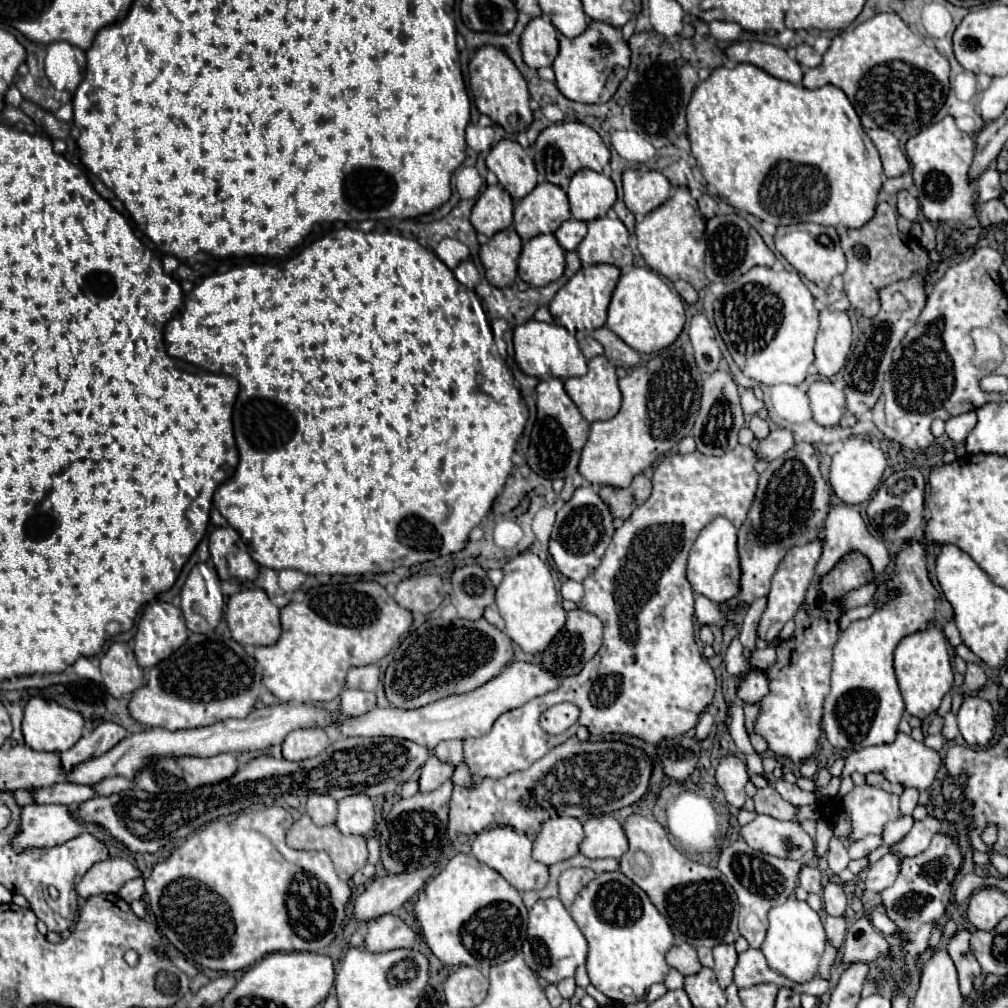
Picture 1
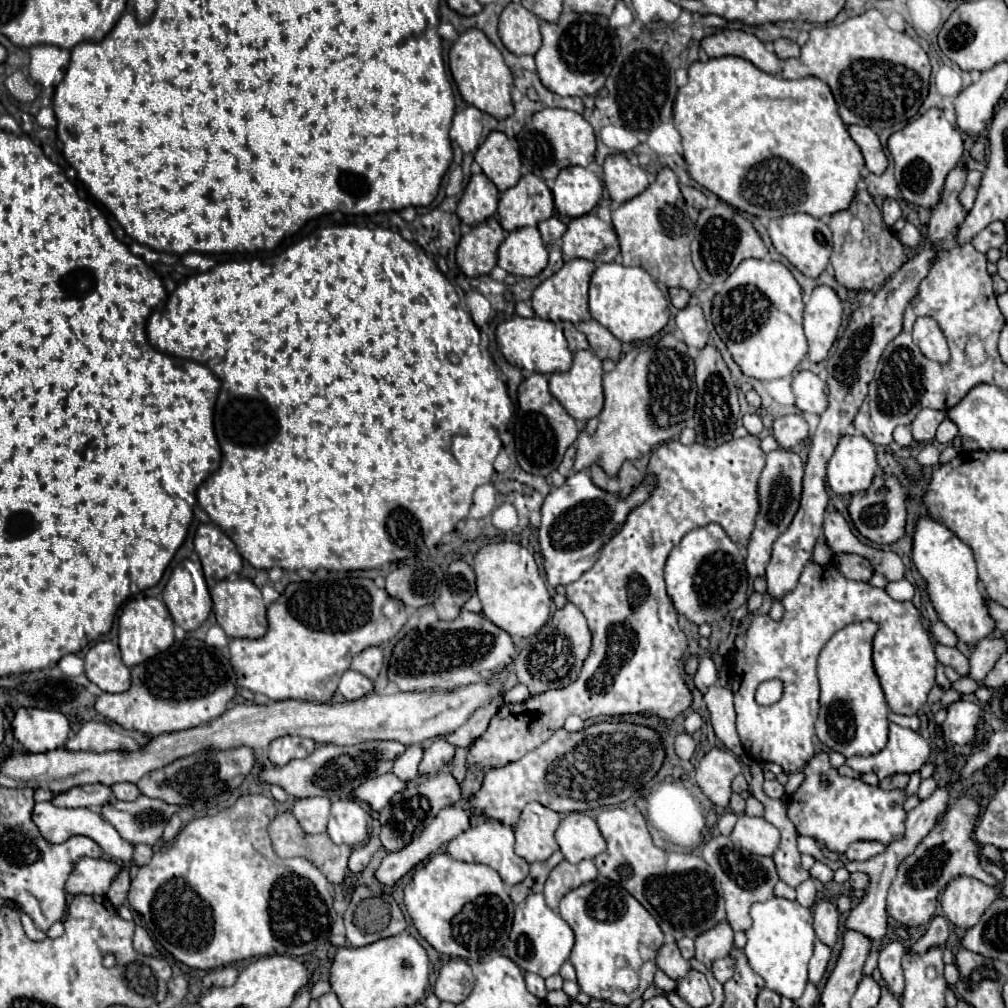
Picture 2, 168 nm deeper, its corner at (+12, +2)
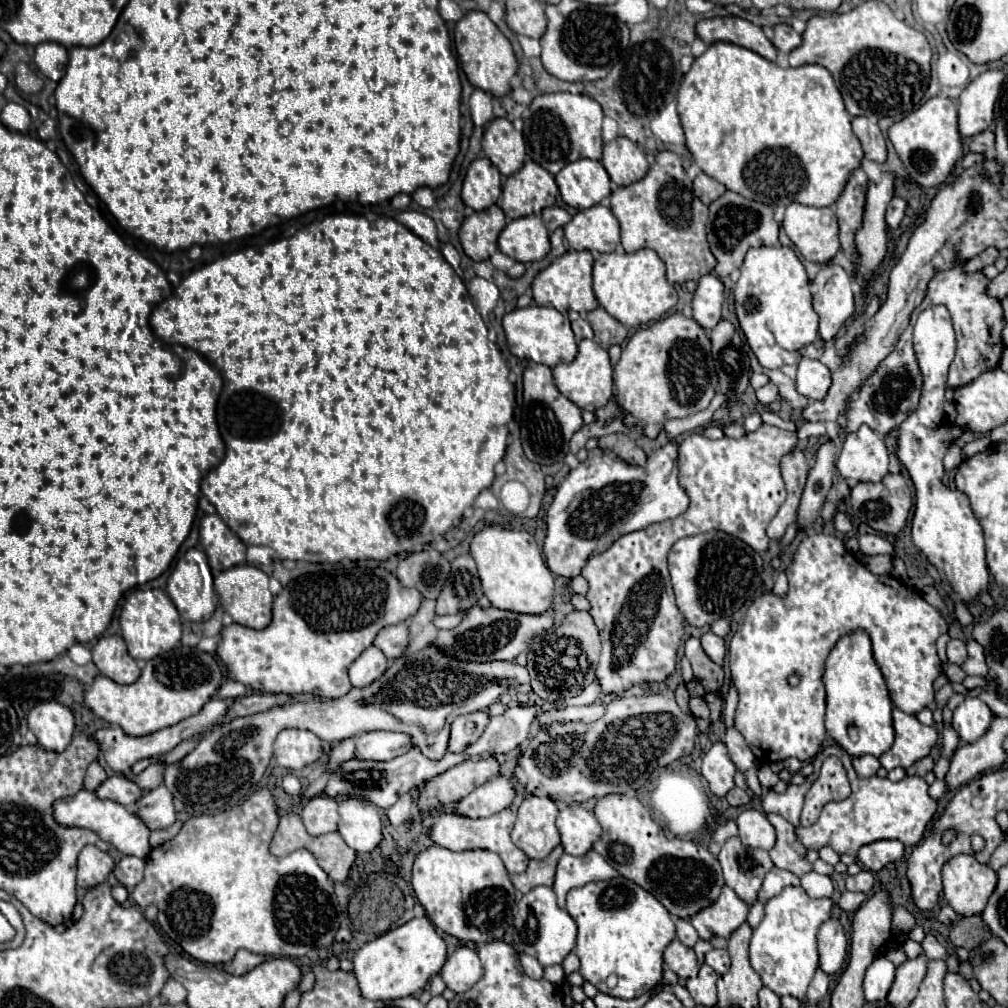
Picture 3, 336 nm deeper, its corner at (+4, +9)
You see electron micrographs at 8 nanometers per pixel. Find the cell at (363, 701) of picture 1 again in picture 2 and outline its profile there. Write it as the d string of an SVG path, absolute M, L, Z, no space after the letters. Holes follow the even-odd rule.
M355 670L343 672L341 682L339 682L339 692L341 692L347 700L363 698L363 696L369 694L371 690L373 690L373 682L367 680L367 676L363 676L361 672L355 672Z

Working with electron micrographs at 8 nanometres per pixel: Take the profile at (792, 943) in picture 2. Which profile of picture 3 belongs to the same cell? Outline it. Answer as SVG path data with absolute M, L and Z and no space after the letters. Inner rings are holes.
M787 887L777 897L765 903L765 917L753 931L749 961L761 975L763 983L777 995L793 995L805 999L807 987L819 965L817 931L819 925L831 915L831 899L811 899L803 887Z

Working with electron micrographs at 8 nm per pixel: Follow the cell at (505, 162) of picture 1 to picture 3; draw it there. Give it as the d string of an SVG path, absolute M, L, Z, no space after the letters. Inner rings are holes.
M497 117L485 129L483 135L483 153L489 161L505 175L513 175L523 167L525 159L525 141L519 131L513 129L511 121Z

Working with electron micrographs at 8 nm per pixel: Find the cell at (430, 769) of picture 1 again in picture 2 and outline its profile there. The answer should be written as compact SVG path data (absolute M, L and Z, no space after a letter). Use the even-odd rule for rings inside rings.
M437 738L425 750L425 756L419 764L419 772L435 776L439 770L443 770L453 760L453 756L455 756L455 746L447 742L445 738Z

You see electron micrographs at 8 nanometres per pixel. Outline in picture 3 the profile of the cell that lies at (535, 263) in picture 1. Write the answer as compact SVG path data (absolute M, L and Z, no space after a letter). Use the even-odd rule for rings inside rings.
M539 215L509 221L499 235L499 251L519 263L541 261L549 251L549 233Z

